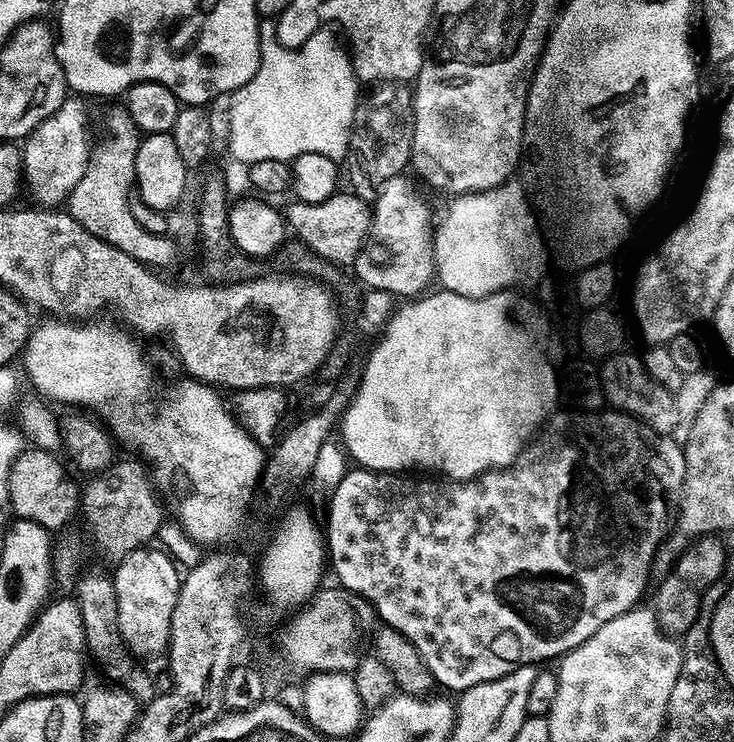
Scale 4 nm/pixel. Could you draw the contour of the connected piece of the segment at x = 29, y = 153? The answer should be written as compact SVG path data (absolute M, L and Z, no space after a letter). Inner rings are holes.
M66 98L50 118L46 118L23 141L22 169L25 185L34 194L35 203L54 208L68 199L91 160L90 114L80 98ZM76 99L76 100L72 100Z

